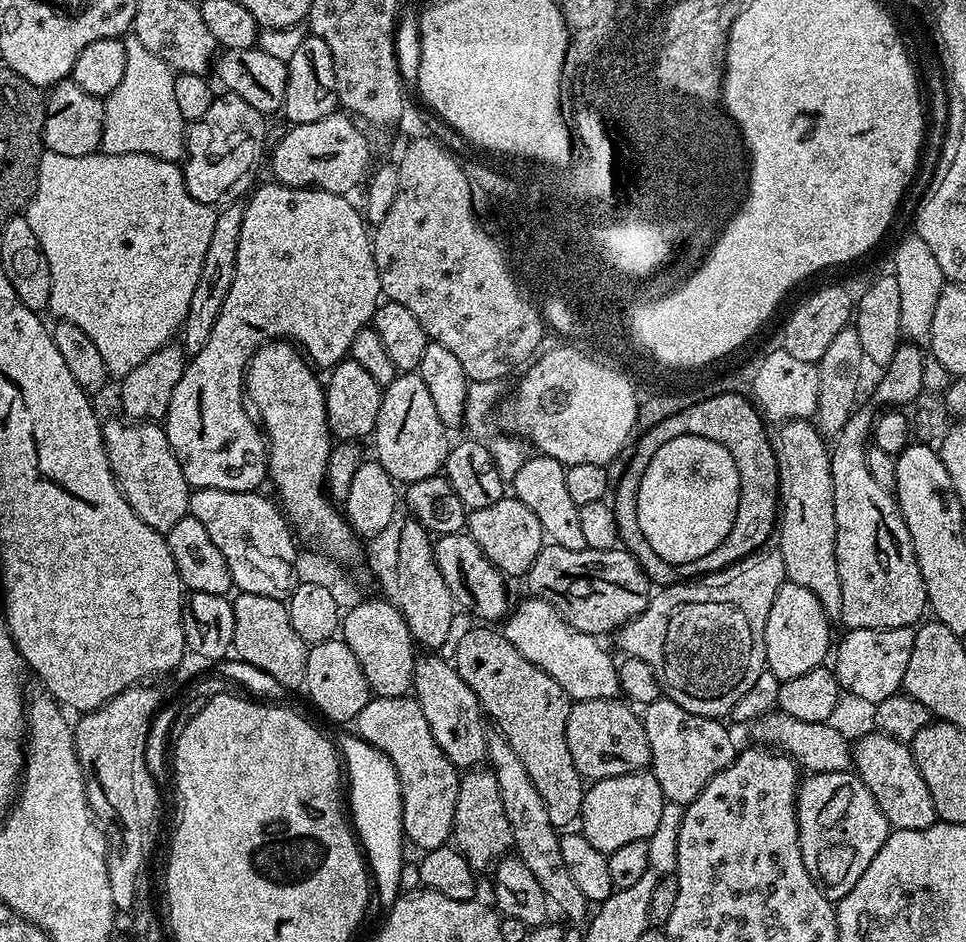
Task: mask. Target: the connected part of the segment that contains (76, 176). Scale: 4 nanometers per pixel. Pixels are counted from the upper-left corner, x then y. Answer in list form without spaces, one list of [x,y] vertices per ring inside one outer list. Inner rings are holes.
[[[45,151],[40,158],[38,186],[28,204],[26,215],[30,222],[30,230],[34,230],[34,238],[38,238],[38,246],[46,254],[46,262],[50,266],[50,302],[47,311],[56,315],[57,321],[74,322],[98,346],[98,354],[102,354],[102,362],[106,362],[109,373],[113,377],[122,378],[134,370],[154,354],[163,344],[169,343],[172,336],[181,331],[186,318],[186,310],[190,310],[190,298],[198,287],[198,277],[202,275],[202,262],[206,259],[206,250],[210,246],[210,238],[214,234],[214,222],[217,209],[210,204],[196,201],[187,192],[184,174],[179,163],[154,158],[146,154],[106,154],[100,152],[91,156],[70,158],[70,154],[54,154]]]

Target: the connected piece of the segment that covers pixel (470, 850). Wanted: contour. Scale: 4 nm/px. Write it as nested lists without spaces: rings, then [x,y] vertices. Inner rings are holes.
[[[484,766],[469,768],[461,775],[458,786],[458,802],[454,806],[454,822],[451,839],[460,853],[468,859],[468,865],[477,874],[491,869],[496,861],[509,855],[512,848],[510,822],[502,806],[502,794],[498,790],[495,772]]]

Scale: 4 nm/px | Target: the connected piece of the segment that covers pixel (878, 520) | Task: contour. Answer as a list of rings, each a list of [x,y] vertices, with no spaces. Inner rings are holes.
[[[857,407],[830,444],[836,561],[842,582],[839,623],[845,629],[912,628],[921,623],[920,615],[928,608],[928,595],[910,542],[910,530],[906,530],[896,497],[874,482],[870,466],[866,466],[873,425],[874,412]]]

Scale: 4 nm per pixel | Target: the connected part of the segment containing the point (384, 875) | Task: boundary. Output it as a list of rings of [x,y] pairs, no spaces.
[[[351,735],[342,737],[340,744],[338,740],[338,752],[346,765],[346,800],[350,805],[350,823],[366,857],[375,899],[377,896],[384,906],[391,906],[396,897],[401,895],[398,878],[406,863],[406,837],[398,774],[394,770],[394,762],[390,762],[382,750],[367,744],[359,735]]]

